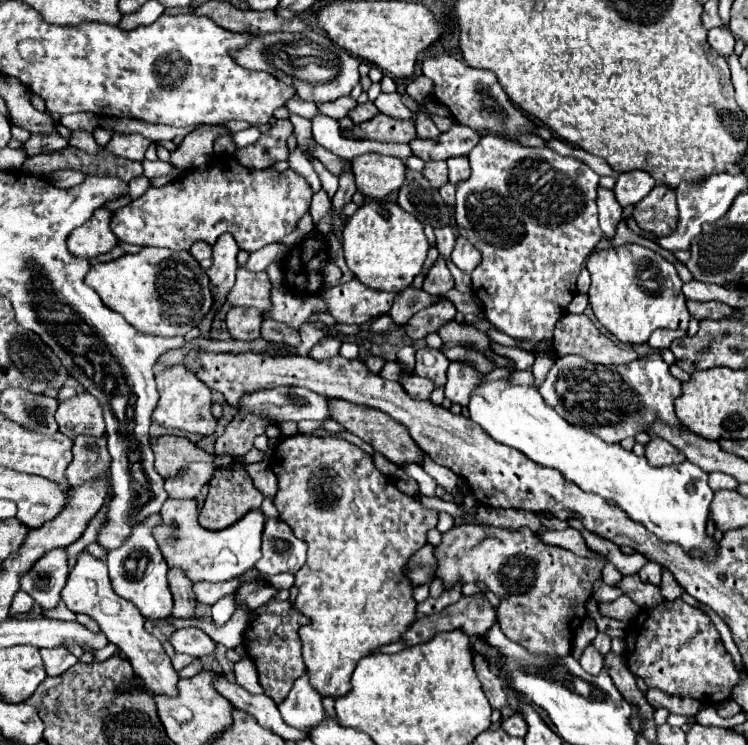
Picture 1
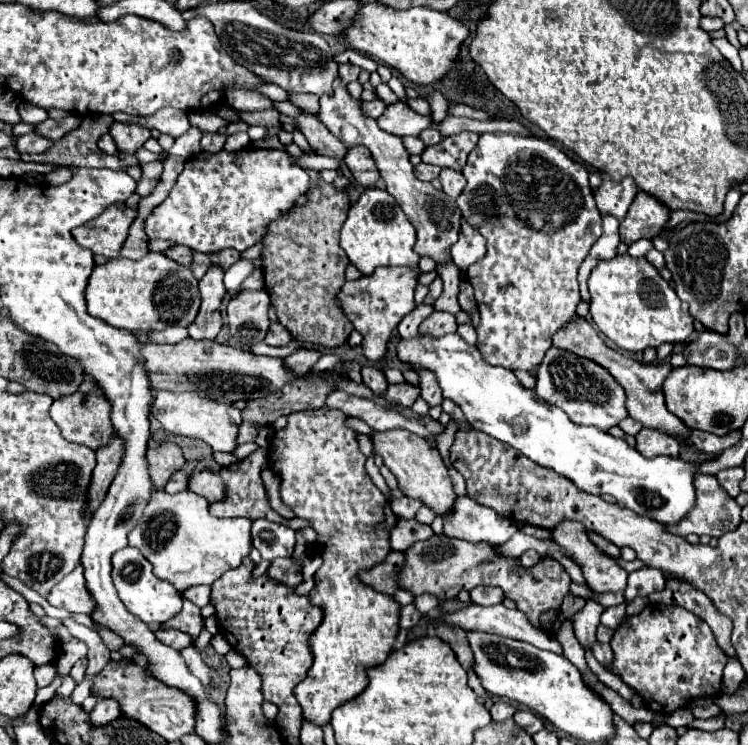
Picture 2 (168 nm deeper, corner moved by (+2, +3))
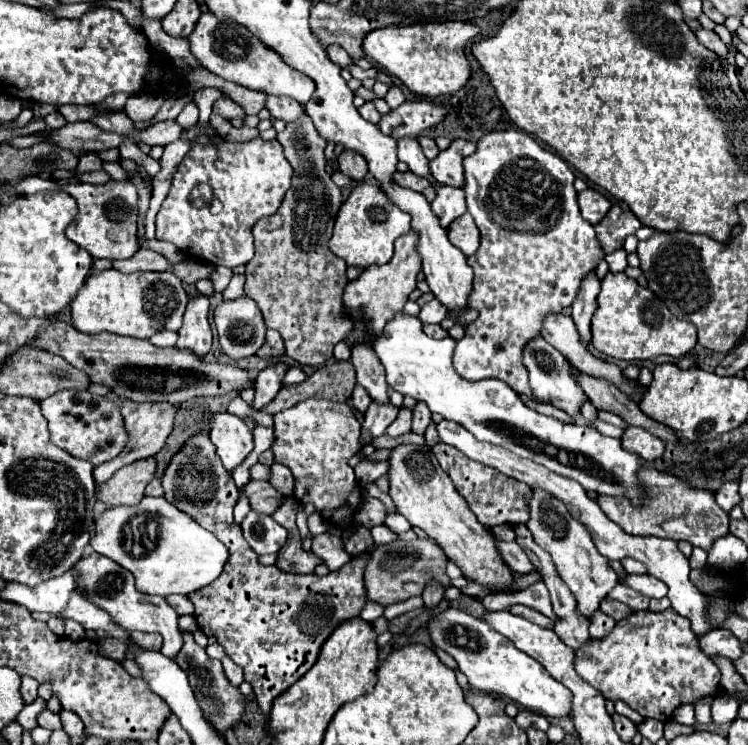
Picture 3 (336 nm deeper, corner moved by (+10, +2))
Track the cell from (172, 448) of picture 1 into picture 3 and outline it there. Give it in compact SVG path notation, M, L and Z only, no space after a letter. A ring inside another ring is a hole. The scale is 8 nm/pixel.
M154 458L136 460L118 470L118 474L114 474L114 478L106 482L106 486L96 486L96 496L106 506L118 504L134 506L144 498L144 488L154 478L154 470L156 470Z

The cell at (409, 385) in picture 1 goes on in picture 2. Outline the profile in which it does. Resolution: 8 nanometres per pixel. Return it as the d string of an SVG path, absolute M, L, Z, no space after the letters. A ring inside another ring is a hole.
M406 381L398 383L398 385L388 385L388 389L386 389L386 399L396 405L410 407L418 397L420 397L420 387L410 385Z

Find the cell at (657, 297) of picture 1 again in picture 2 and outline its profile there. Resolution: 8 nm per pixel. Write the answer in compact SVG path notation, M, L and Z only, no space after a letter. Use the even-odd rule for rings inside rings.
M624 253L610 261L600 261L590 273L588 289L590 315L596 327L622 349L644 351L666 341L686 343L694 331L692 315L646 257L630 257Z

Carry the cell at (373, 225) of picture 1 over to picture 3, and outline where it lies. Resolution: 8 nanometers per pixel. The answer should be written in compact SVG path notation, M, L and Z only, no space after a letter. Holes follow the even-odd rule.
M356 184L348 200L340 206L340 212L334 222L334 234L328 242L330 250L342 258L348 266L368 268L372 264L386 264L394 252L394 240L410 230L410 214L398 210L386 194L382 194L380 186Z

